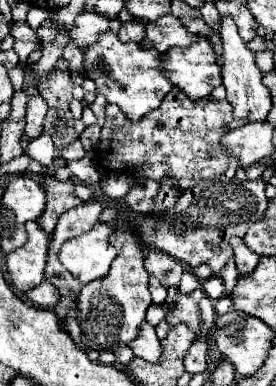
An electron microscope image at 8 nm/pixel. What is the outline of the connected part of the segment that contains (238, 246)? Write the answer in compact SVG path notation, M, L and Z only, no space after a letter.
M233 237L231 239L231 247L233 247L233 253L235 253L235 263L237 263L239 273L241 275L253 273L253 269L259 263L259 255L255 251L251 251L241 237Z

